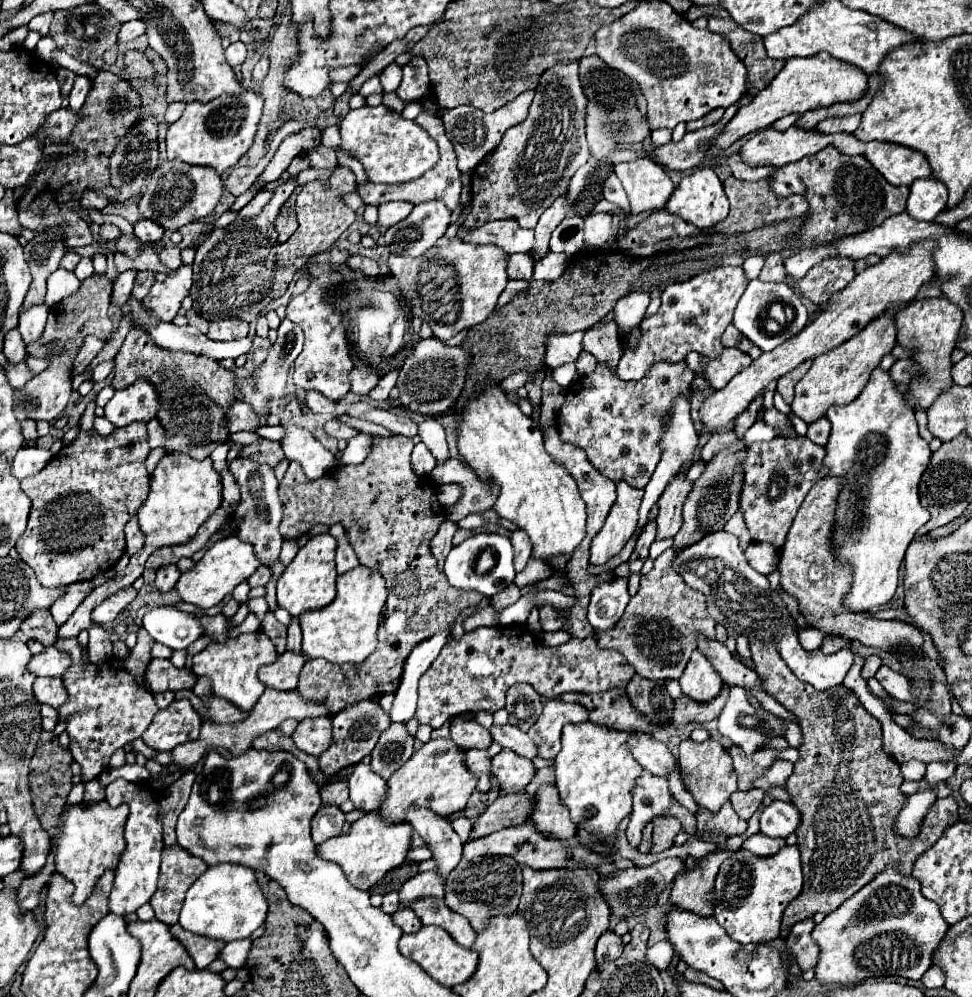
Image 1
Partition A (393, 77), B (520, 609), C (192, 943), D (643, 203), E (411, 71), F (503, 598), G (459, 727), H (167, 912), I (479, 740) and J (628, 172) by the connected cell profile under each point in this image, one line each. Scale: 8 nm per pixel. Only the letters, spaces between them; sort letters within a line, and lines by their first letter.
A
B
C
D J
E
F
G I
H

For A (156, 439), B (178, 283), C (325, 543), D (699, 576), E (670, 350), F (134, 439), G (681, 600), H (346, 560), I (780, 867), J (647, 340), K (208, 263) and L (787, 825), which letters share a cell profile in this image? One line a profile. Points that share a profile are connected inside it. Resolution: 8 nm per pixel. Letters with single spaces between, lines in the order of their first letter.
A
B
C
D
E J
F
G
H
I
K
L

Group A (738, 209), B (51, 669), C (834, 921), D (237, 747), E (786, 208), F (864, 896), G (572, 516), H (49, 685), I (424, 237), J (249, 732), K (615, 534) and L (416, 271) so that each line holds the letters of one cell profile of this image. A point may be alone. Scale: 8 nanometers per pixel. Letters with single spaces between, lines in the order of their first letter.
A E
B
C F
D J
G
H
I
K
L

